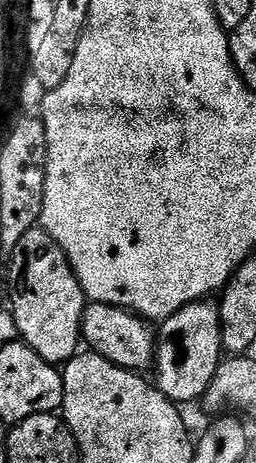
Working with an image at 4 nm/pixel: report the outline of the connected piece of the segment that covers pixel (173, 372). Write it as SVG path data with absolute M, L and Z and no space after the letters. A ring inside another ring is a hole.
M213 299L187 303L187 307L160 322L155 336L155 384L161 394L181 407L185 407L188 401L200 402L223 360L220 304Z

